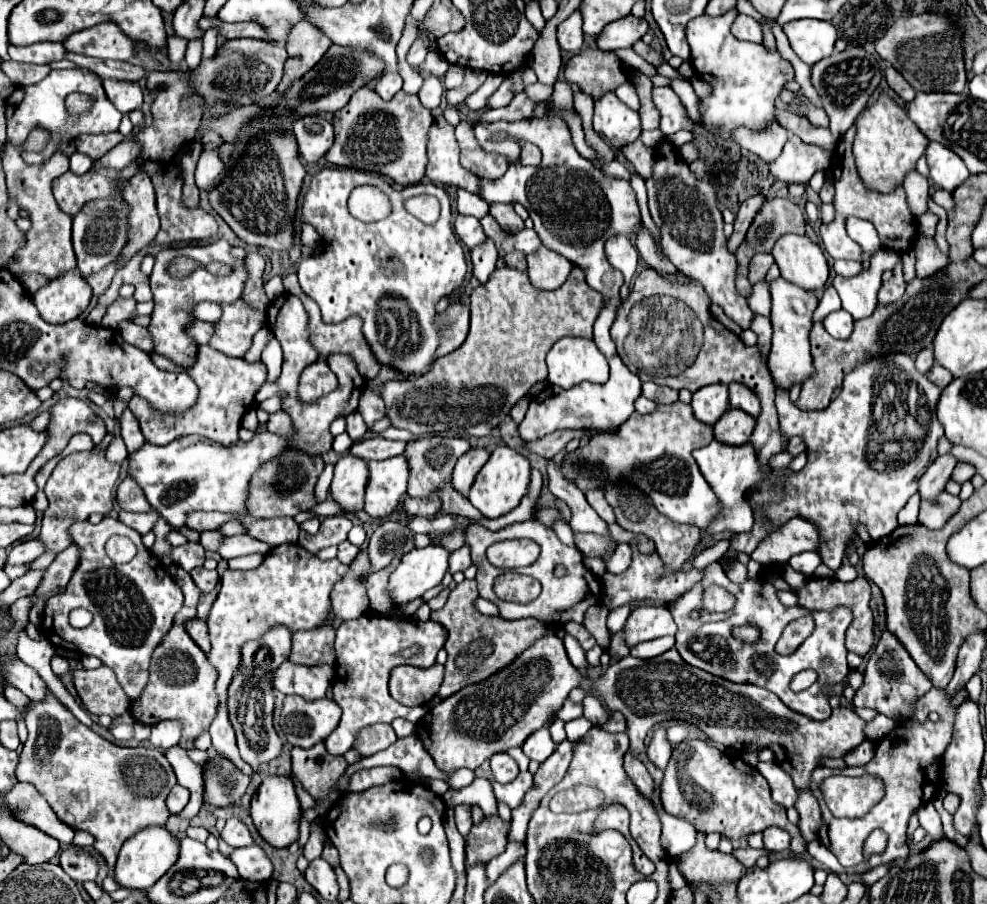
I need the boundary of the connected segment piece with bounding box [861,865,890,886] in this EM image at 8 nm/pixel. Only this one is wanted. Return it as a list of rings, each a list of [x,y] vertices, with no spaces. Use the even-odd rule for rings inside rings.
[[[880,865],[875,867],[861,875],[863,883],[867,884],[867,886],[871,886],[876,881],[880,880],[888,871],[890,867],[887,865]]]

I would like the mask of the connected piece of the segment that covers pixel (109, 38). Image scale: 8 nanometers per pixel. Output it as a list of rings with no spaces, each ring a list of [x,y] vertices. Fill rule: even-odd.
[[[102,23],[72,33],[62,45],[66,47],[66,51],[98,59],[128,61],[136,53],[136,43],[128,39],[114,23]]]

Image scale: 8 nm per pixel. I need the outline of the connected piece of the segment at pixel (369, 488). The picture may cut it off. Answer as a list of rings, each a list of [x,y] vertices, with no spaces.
[[[404,455],[368,463],[364,511],[370,517],[390,517],[402,505],[402,499],[406,495],[406,483],[408,467]]]

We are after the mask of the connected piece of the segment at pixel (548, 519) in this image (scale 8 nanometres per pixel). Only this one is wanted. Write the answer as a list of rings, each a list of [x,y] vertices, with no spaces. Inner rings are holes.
[[[538,507],[538,511],[536,511],[536,519],[538,519],[538,521],[542,521],[542,523],[546,523],[548,527],[552,527],[552,521],[554,521],[554,519],[560,519],[560,515],[558,515],[558,511],[556,511],[556,509]]]

